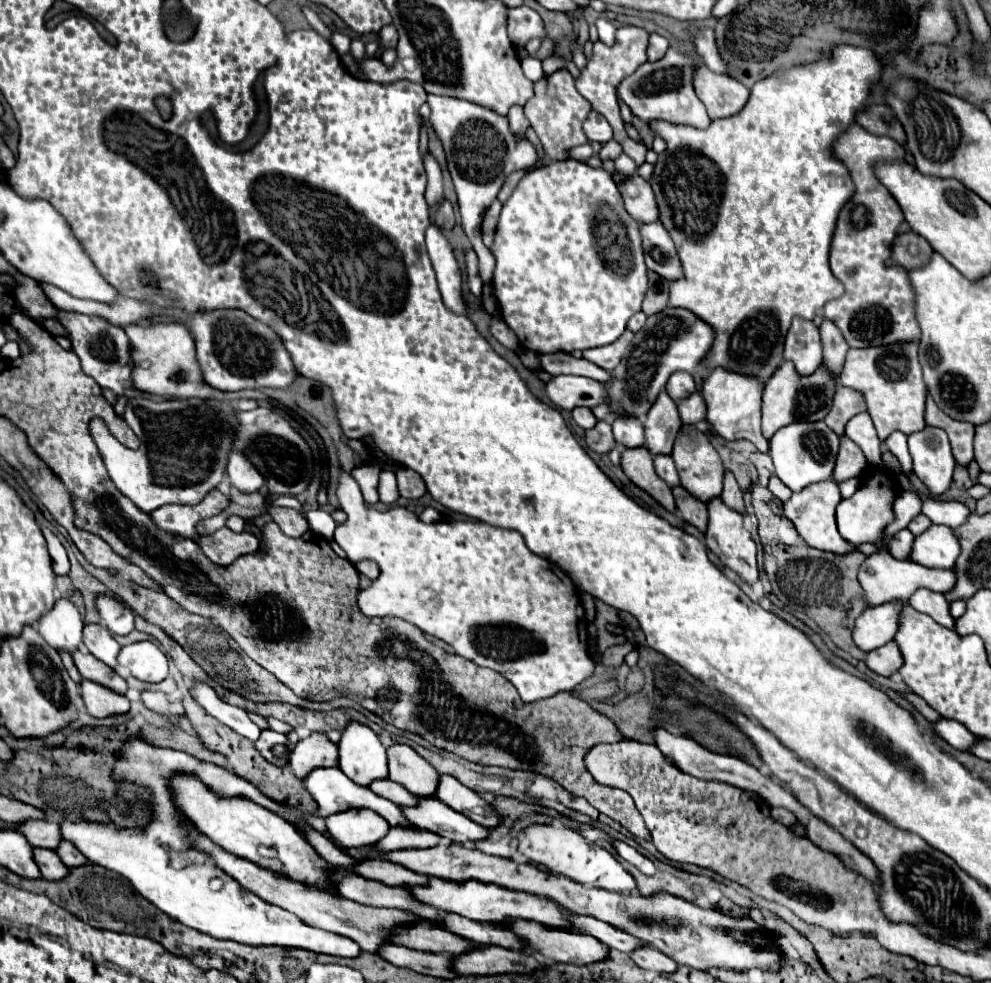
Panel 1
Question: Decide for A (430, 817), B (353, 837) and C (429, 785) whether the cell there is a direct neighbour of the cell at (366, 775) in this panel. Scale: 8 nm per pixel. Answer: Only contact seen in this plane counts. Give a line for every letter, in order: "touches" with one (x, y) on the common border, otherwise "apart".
A: apart
B: apart
C: touches (386, 763)

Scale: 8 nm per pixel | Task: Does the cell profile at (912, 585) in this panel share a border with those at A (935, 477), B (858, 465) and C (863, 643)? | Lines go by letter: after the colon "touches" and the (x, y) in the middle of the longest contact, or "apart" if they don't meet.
A: apart
B: apart
C: touches (888, 601)

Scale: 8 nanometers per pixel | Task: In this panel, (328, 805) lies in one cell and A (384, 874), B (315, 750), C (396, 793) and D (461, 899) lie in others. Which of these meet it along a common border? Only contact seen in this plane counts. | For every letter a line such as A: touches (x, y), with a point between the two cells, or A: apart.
A: apart
B: touches (318, 767)
C: touches (381, 796)
D: apart

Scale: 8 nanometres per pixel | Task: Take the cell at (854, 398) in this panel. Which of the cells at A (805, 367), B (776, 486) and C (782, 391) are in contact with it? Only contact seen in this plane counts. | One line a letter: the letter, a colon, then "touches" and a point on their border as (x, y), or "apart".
A: apart
B: apart
C: touches (832, 403)

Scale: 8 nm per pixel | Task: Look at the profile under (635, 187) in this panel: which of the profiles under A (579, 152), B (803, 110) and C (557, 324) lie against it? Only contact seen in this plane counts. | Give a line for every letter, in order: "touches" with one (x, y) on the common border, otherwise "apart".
A: apart
B: touches (656, 200)
C: touches (625, 206)

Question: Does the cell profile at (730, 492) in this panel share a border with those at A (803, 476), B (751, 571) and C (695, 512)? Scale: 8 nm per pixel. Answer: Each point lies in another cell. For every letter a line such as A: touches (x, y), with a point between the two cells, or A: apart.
A: apart
B: touches (731, 506)
C: apart

